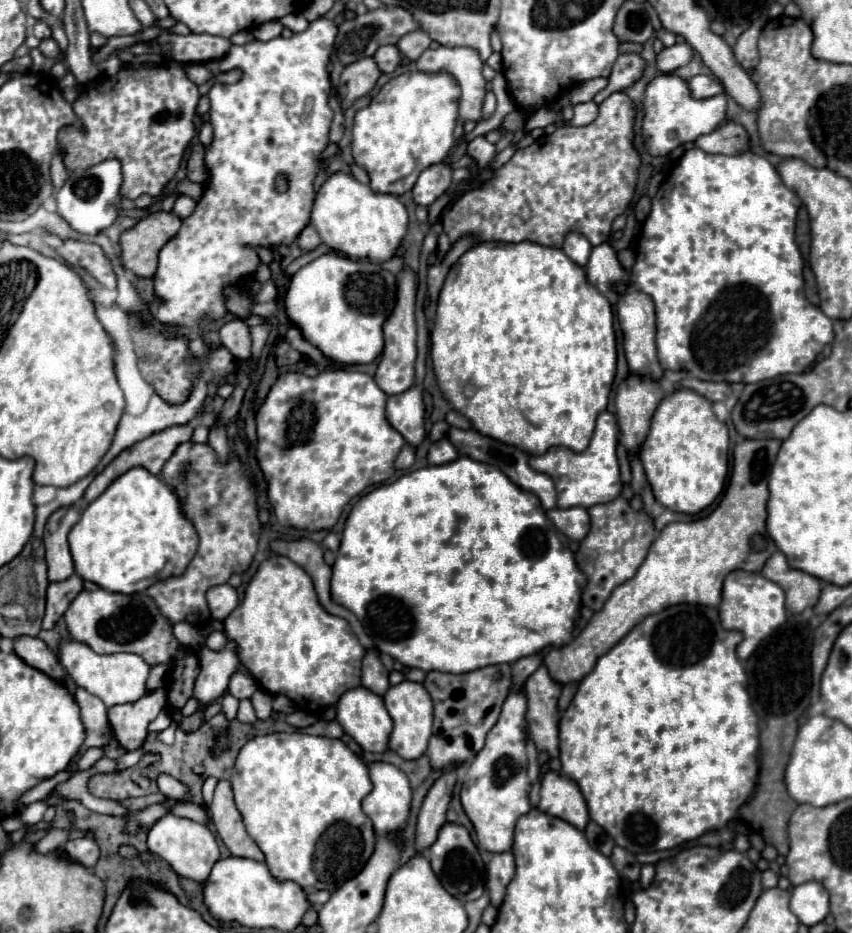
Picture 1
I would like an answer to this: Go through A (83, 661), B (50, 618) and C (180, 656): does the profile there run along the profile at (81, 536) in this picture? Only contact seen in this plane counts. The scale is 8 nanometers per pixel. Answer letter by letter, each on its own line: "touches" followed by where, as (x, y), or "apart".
A: apart
B: touches (78, 576)
C: touches (120, 592)

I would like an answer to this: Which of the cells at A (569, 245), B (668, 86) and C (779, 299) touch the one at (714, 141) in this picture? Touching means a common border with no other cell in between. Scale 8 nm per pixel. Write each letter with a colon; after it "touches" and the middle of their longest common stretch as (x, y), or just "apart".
A: apart
B: touches (710, 132)
C: touches (717, 153)

